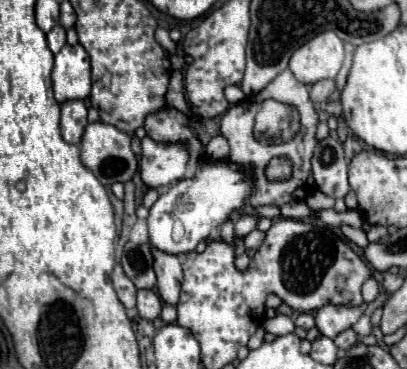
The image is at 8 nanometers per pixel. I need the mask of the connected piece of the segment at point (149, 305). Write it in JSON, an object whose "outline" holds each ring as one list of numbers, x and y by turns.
{"outline":[[142,289,138,291,138,315,142,319,156,319,162,311,162,299,156,295,156,291]]}

